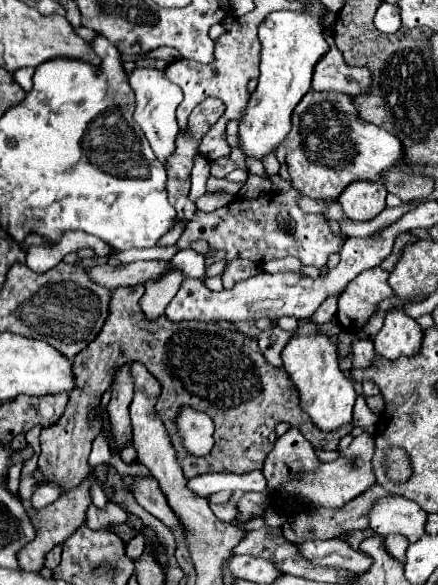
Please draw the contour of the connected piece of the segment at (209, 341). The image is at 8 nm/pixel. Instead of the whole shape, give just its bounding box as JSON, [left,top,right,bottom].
[39,286,351,494]

